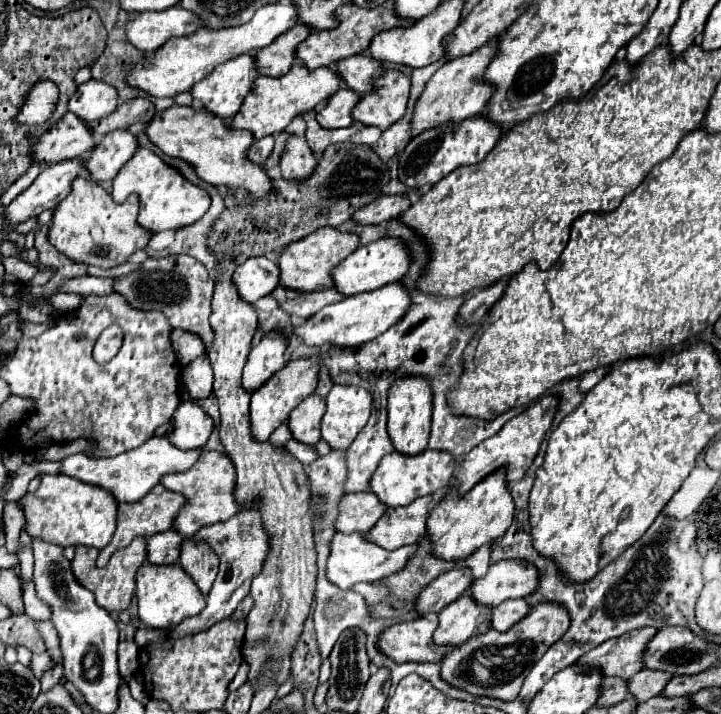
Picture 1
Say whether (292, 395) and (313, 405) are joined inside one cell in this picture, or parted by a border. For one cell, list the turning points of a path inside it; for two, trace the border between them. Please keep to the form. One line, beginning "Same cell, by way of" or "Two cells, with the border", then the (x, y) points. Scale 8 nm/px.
Two cells, with the border (287, 422), (292, 410), (302, 400), (305, 400), (314, 393)

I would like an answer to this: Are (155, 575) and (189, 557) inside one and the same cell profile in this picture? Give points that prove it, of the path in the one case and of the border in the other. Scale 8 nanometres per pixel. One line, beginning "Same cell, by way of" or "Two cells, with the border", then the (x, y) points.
Two cells, with the border (179, 563), (185, 570), (185, 573), (196, 583), (200, 592), (206, 596)

